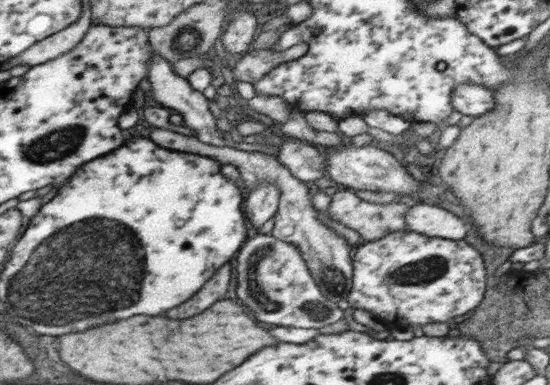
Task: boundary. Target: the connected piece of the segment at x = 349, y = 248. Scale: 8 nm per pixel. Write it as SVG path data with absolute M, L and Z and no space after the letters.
M148 126L150 134L148 138L164 148L182 150L209 156L217 160L221 165L232 165L239 170L244 189L255 188L264 183L274 183L281 192L281 199L274 217L274 227L271 235L278 240L288 242L299 248L303 261L306 263L314 282L322 291L322 294L332 303L347 298L353 280L352 253L355 246L348 244L346 237L339 236L334 230L322 223L316 214L315 206L311 200L313 187L298 180L279 160L273 155L262 152L248 152L230 146L212 146L200 142L196 136L186 136L172 130Z

